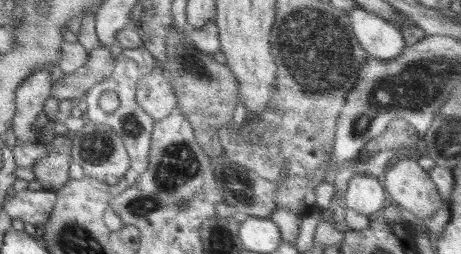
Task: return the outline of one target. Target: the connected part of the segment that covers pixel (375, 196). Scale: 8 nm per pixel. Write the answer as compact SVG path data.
M355 174L347 182L343 202L346 208L370 215L384 208L385 189L375 176Z

